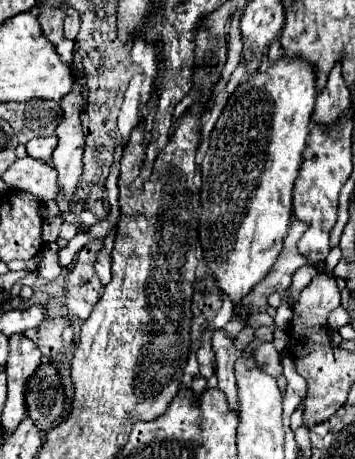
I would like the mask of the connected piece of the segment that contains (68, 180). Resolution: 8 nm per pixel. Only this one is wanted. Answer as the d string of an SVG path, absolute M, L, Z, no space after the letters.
M73 88L71 96L65 96L65 100L61 100L65 118L57 128L59 144L51 156L53 166L57 170L57 200L65 198L67 202L73 200L77 180L83 172L81 156L85 136L81 132L81 104L83 98L79 96L79 88Z

